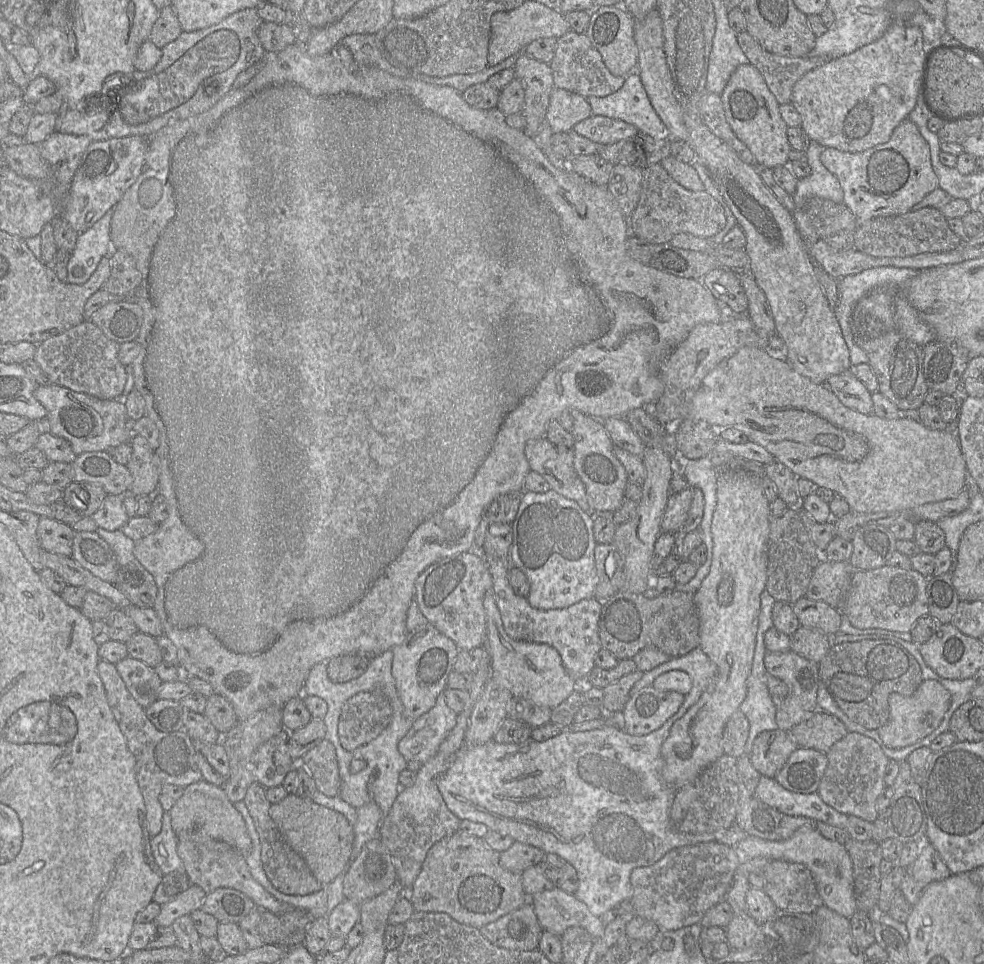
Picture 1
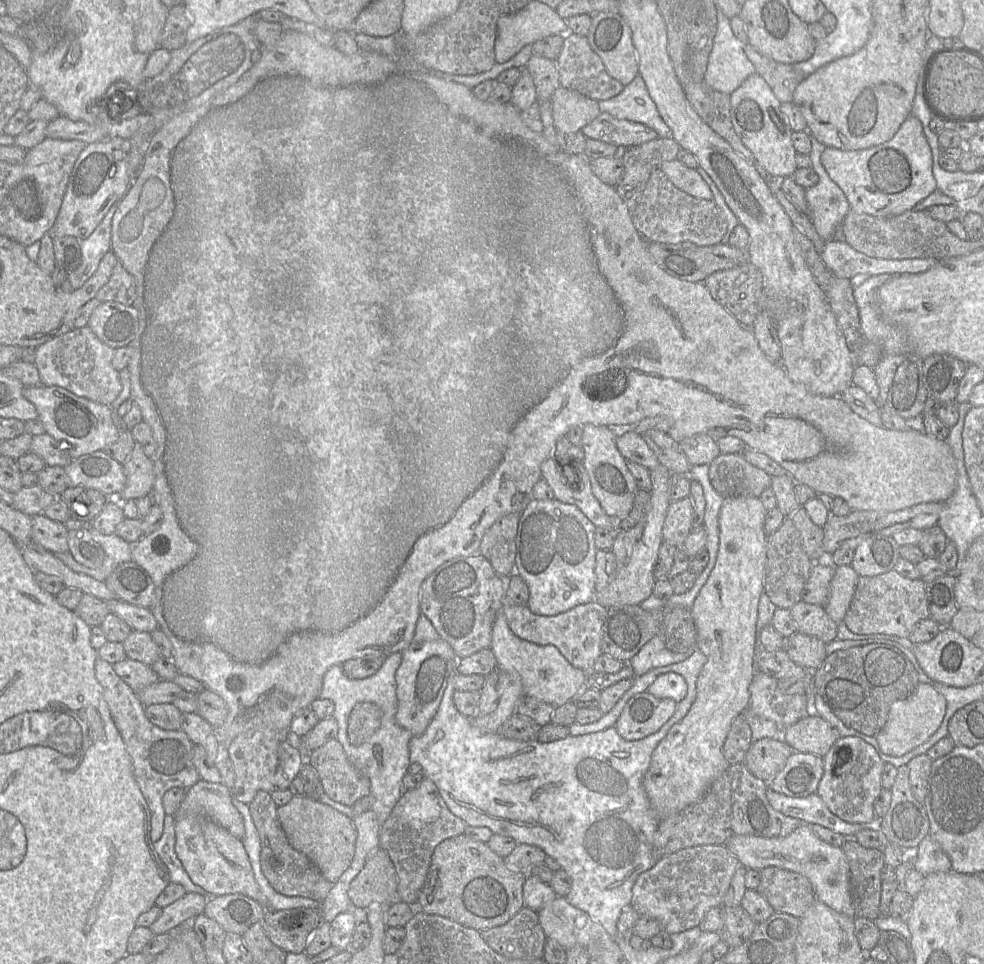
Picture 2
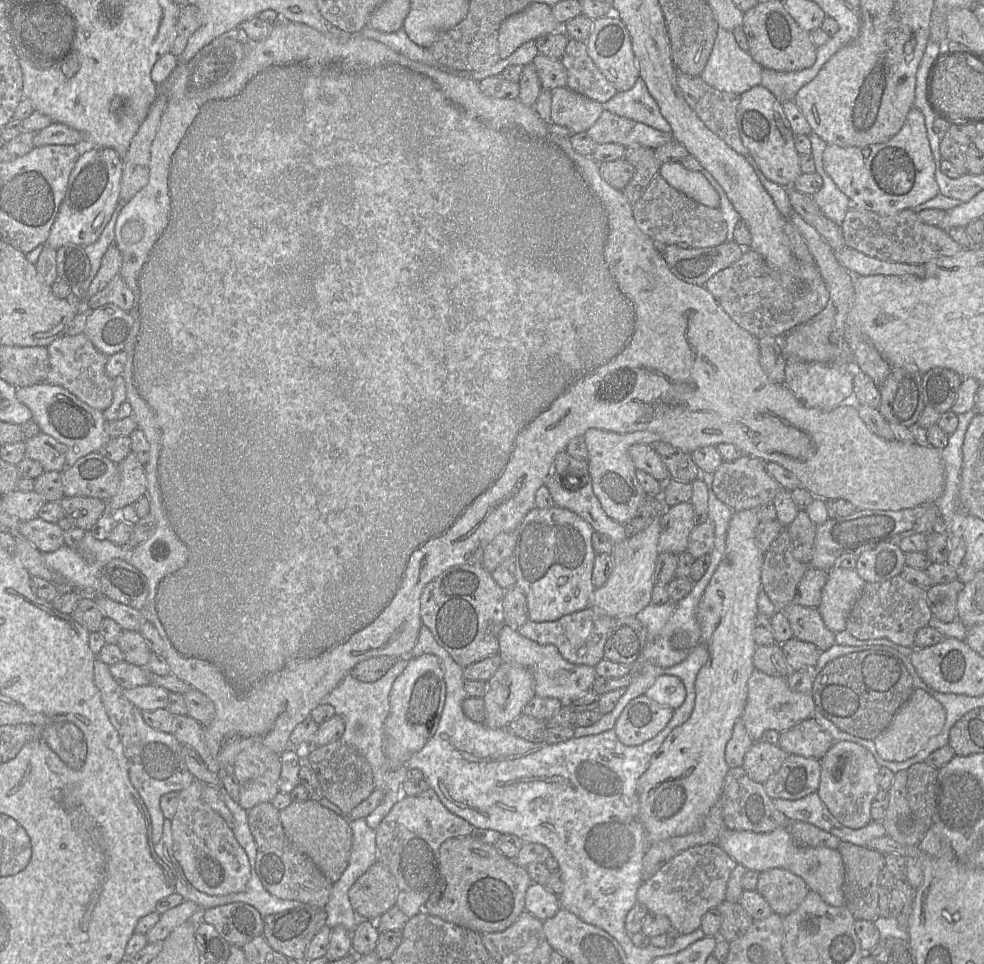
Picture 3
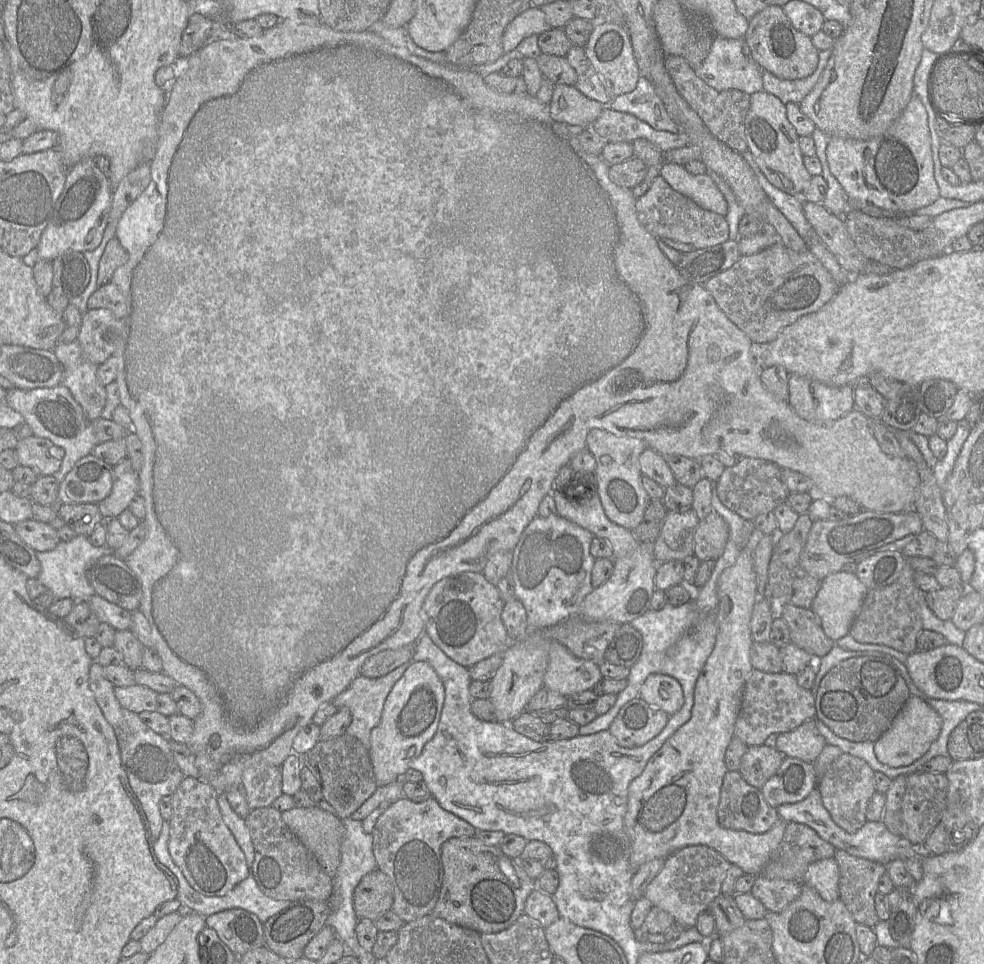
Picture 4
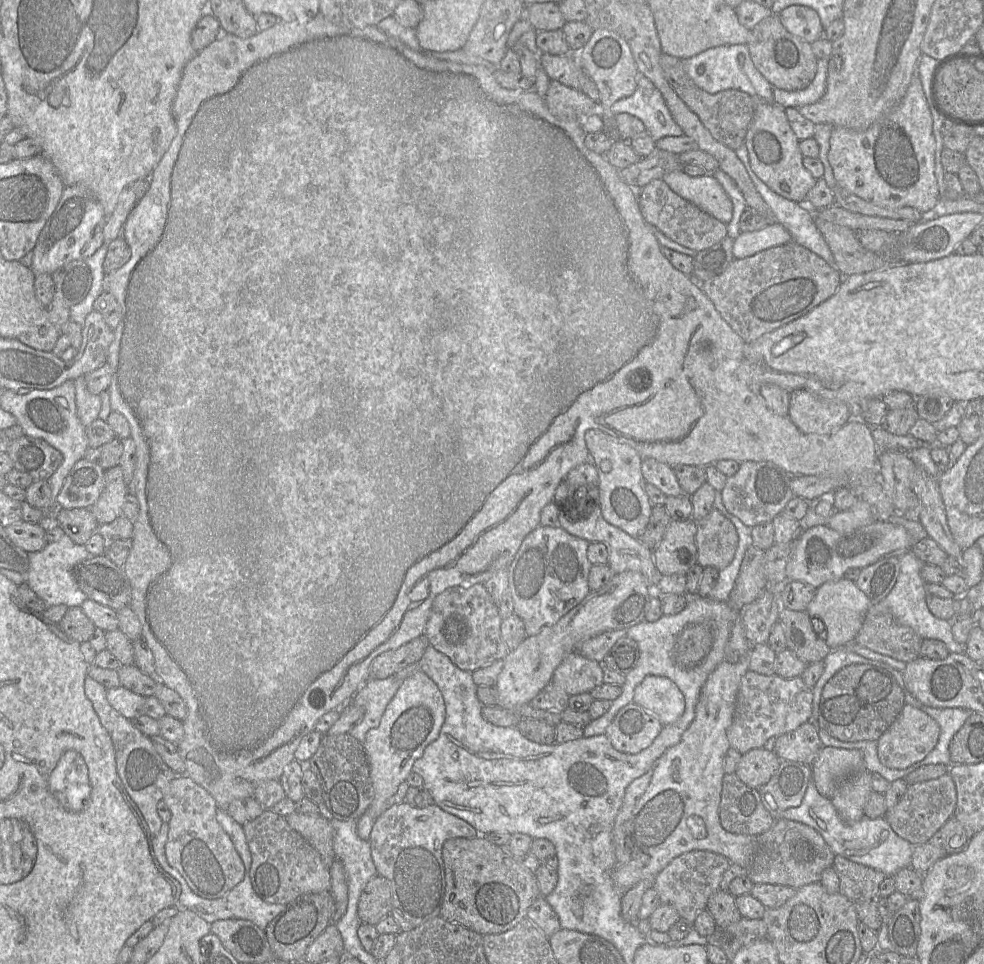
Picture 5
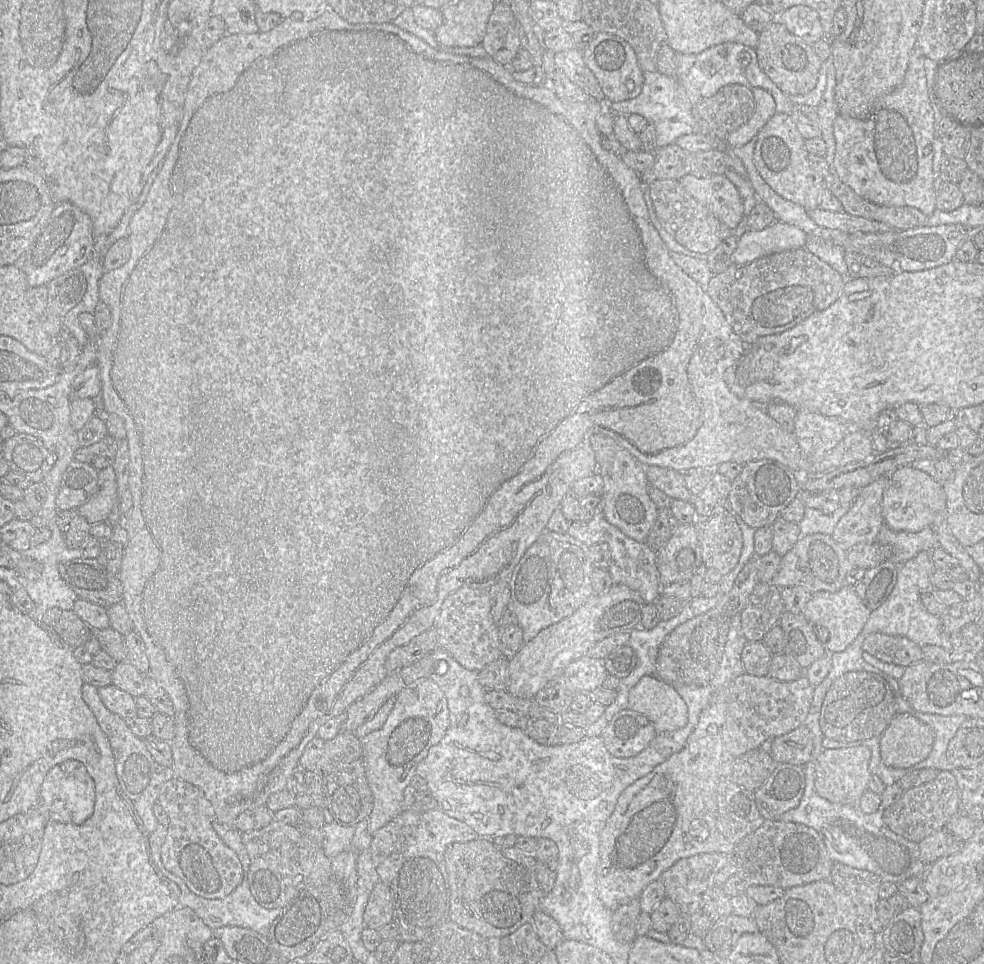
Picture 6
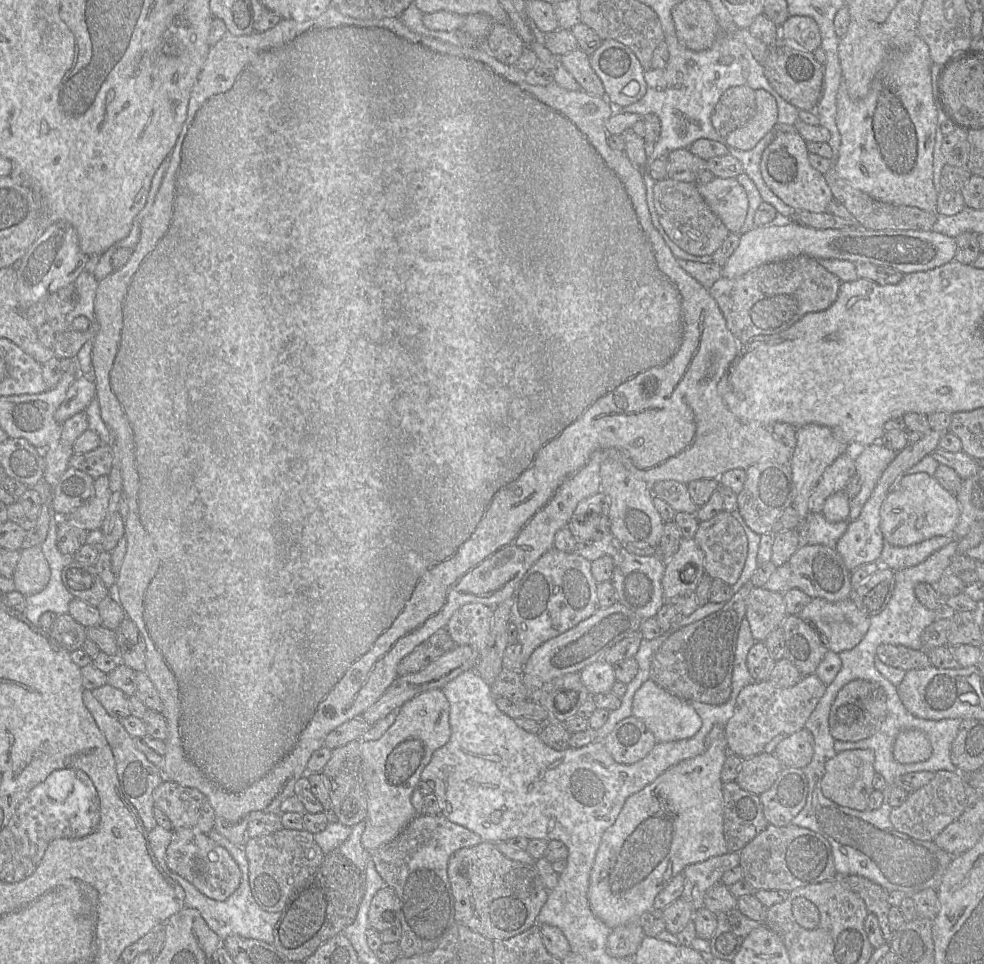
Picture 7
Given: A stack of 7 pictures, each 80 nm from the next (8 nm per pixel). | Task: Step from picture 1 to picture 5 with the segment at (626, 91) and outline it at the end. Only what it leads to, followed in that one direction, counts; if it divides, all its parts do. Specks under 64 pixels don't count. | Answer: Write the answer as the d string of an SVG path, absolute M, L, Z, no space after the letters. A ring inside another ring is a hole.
M639 75L635 92L616 101L609 109L614 114L628 113L643 122L656 142L667 136L683 136L682 128L673 119L660 91L645 76Z

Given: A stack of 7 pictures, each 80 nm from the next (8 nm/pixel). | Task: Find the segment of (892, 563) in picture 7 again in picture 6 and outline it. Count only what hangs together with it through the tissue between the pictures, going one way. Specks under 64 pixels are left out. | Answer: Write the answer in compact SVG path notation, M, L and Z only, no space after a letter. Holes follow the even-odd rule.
M883 524L877 538L882 547L890 548L889 560L897 565L915 557L922 551L931 551L937 546L937 537L931 527L918 532L893 531Z

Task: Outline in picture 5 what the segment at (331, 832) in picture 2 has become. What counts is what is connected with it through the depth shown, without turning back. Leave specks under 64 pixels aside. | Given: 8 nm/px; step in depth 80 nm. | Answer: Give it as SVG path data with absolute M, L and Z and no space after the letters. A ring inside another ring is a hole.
M297 811L286 816L285 820L319 852L324 864L330 868L336 860L330 821L321 814L302 814Z

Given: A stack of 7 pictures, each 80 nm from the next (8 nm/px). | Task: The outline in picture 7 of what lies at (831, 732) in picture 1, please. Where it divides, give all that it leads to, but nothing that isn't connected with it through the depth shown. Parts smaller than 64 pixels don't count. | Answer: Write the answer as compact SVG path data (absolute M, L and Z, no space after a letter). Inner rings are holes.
M802 728L782 739L774 750L774 755L784 767L804 768L814 752L814 738L812 733Z

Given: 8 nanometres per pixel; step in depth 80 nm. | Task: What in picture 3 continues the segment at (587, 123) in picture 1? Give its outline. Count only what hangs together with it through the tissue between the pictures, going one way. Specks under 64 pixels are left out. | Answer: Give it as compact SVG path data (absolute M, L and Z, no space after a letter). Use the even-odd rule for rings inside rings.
M603 110L586 133L597 144L616 143L625 148L641 146L656 149L674 140L672 133L662 132L607 110Z

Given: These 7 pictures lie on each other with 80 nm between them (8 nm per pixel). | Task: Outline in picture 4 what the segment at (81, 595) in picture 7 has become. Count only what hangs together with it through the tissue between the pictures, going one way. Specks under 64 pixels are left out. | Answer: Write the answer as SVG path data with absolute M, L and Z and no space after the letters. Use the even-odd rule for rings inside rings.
M104 555L91 563L86 575L97 595L128 611L138 610L141 585L125 560Z

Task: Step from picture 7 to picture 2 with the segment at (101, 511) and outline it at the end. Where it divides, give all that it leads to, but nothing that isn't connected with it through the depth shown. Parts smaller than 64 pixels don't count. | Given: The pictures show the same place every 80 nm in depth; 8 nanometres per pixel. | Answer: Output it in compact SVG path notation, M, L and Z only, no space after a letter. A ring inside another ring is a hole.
M135 442L135 446L123 467L126 484L120 495L114 498L118 498L123 502L151 496L155 481L154 464L139 443Z

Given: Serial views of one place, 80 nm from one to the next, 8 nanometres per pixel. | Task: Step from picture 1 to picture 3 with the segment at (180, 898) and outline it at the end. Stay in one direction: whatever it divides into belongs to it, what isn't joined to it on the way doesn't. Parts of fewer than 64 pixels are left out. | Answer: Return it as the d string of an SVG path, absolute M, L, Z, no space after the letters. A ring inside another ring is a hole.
M184 900L161 914L159 921L145 934L148 943L164 941L174 928L198 917L200 917L200 907L192 901Z

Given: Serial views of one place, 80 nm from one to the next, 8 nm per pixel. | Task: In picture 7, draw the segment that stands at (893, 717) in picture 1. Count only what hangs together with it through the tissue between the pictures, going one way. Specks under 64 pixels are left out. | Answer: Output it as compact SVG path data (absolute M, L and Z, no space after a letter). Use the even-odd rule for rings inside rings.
M917 729L900 732L893 744L893 756L903 764L925 761L931 753L932 747L928 737Z

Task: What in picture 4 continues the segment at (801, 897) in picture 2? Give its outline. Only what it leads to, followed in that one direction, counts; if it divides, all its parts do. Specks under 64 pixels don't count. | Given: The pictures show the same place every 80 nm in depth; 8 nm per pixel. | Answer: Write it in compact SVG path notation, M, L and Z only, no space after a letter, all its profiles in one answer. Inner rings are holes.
M757 875L751 894L760 900L770 912L779 913L796 900L803 884L782 879L768 879Z

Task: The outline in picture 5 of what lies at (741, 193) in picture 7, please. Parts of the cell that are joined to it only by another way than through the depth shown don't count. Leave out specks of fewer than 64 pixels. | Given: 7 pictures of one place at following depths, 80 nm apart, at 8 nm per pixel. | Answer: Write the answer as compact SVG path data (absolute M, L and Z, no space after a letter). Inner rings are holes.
M683 170L671 171L663 181L680 197L725 223L731 221L733 204L721 184L712 175L691 177Z

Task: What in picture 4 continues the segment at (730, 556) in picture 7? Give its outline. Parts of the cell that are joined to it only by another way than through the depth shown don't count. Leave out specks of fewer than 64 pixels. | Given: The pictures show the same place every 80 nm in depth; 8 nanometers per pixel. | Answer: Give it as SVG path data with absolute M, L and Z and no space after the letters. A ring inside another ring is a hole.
M712 510L695 529L694 555L700 561L716 561L723 554L728 538L728 524Z

